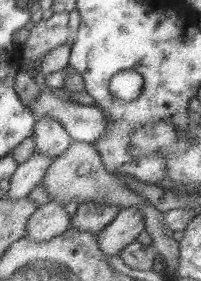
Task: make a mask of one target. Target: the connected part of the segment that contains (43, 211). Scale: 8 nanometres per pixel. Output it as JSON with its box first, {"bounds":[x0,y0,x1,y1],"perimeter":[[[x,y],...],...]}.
{"bounds":[24,201,70,242],"perimeter":[[[49,201],[38,205],[25,223],[24,237],[33,242],[49,240],[70,228],[70,215],[63,206]]]}

